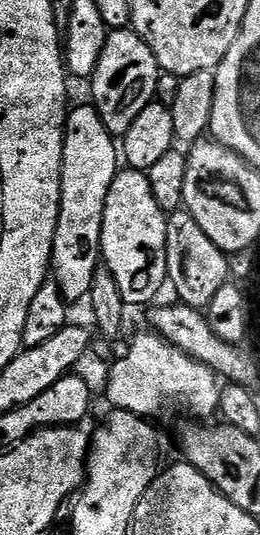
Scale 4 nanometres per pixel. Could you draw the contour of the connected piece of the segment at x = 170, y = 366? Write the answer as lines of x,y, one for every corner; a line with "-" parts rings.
151,330
138,333
133,338
128,353
108,372
108,400
112,403
111,407
121,412
133,412
134,415
145,418
158,415
168,402
185,408
190,414
188,416
192,418
210,418
206,416
212,415
215,417
220,411
221,387
221,381
216,373
211,372
205,364
190,358

